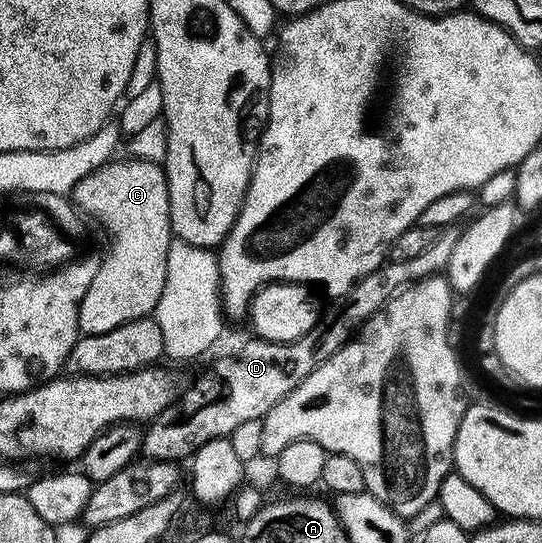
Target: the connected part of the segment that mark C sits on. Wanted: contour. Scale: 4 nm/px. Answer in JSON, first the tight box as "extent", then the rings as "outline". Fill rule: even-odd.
{"extent":[71,157,175,335],"outline":[[[124,157],[125,159],[118,161],[113,159],[106,164],[103,164],[95,171],[87,174],[85,178],[81,178],[79,182],[73,187],[71,192],[72,202],[86,215],[91,215],[95,220],[99,221],[102,227],[111,235],[109,241],[109,249],[106,255],[102,256],[99,272],[95,273],[94,280],[91,281],[91,286],[83,295],[83,301],[80,302],[79,309],[79,327],[81,334],[84,335],[98,335],[99,333],[110,332],[111,329],[118,328],[119,325],[130,323],[135,319],[142,319],[150,316],[157,307],[159,297],[162,296],[163,287],[166,285],[166,271],[167,271],[167,252],[173,242],[175,236],[173,234],[173,227],[170,225],[170,195],[167,189],[167,181],[164,168],[153,161],[136,159],[132,157]]]}

